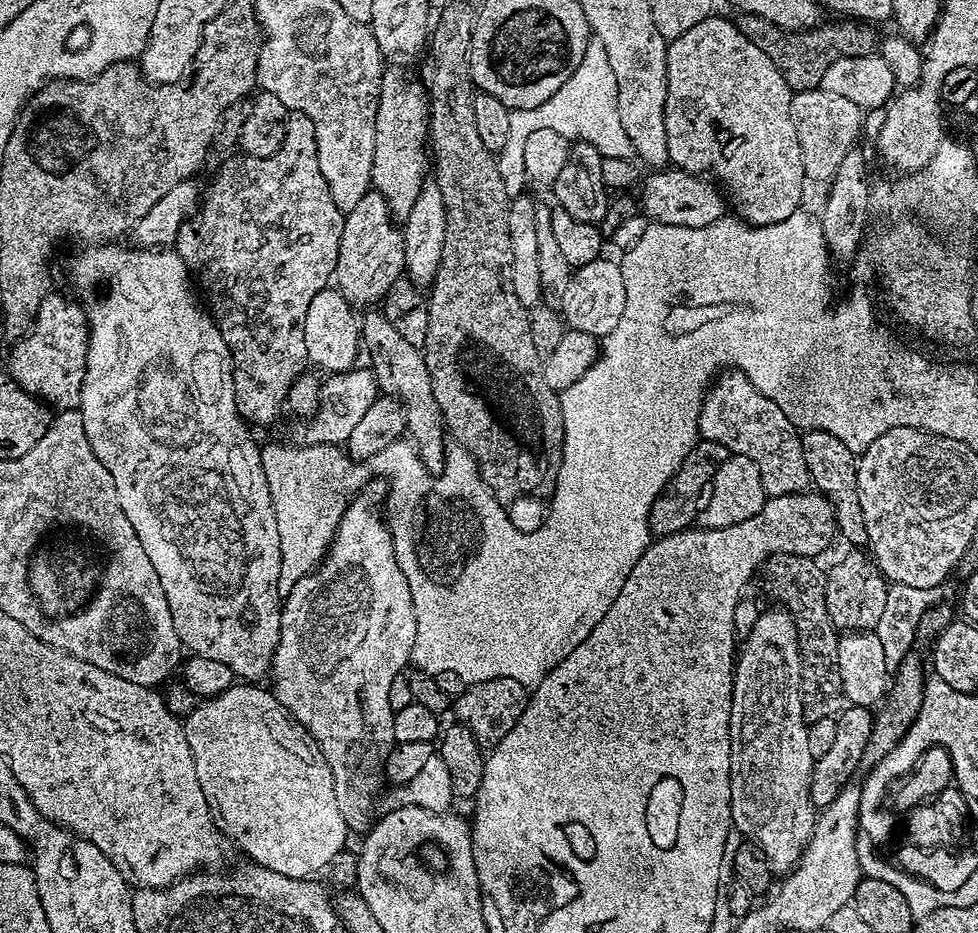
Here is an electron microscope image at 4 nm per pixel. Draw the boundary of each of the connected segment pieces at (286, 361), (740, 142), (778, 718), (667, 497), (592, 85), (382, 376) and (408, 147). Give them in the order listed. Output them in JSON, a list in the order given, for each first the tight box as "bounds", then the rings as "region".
[{"bounds":[174,111,345,426],"region":[[[289,111],[288,121],[286,122],[286,138],[282,138],[282,146],[274,154],[270,154],[266,158],[243,154],[232,154],[228,157],[230,157],[229,160],[217,170],[216,177],[213,178],[208,192],[206,188],[203,193],[198,215],[195,218],[185,220],[184,225],[181,226],[180,233],[176,235],[174,251],[180,255],[182,262],[188,269],[196,270],[196,268],[200,268],[199,287],[202,292],[202,287],[204,287],[205,293],[203,292],[203,295],[206,297],[210,315],[220,328],[222,338],[232,355],[232,373],[234,374],[238,414],[252,426],[255,426],[255,424],[272,424],[279,418],[280,411],[285,411],[291,384],[309,367],[306,330],[304,329],[306,326],[306,310],[310,310],[310,301],[313,300],[314,294],[318,294],[322,289],[329,287],[330,281],[335,277],[336,263],[338,262],[338,242],[342,242],[345,213],[340,212],[338,206],[334,206],[334,198],[330,198],[330,186],[326,182],[326,178],[322,178],[322,170],[318,166],[318,142],[316,141],[314,123],[306,114]]]},{"bounds":[664,14,806,226],"region":[[[719,14],[707,16],[705,20],[698,22],[698,26],[686,30],[686,34],[671,41],[668,46],[668,97],[666,98],[664,121],[666,122],[666,146],[669,161],[675,167],[681,168],[683,172],[710,174],[711,179],[718,182],[719,187],[726,193],[731,207],[732,204],[736,207],[735,215],[746,224],[766,226],[790,218],[790,214],[801,211],[800,199],[804,196],[804,184],[806,185],[802,146],[798,142],[796,124],[792,121],[793,95],[792,87],[786,82],[786,78],[782,78],[778,66],[774,66],[774,62],[770,62],[770,58],[766,54],[762,54],[762,50],[758,50],[758,46],[754,46],[754,42],[750,42],[750,38],[746,38],[746,34],[740,32],[739,23],[732,21],[731,24],[730,21],[723,20]]]},{"bounds":[730,606,818,874],"region":[[[772,606],[769,612],[764,612],[752,624],[748,637],[743,637],[738,648],[738,655],[734,661],[732,673],[732,705],[730,706],[730,806],[732,807],[732,823],[735,831],[741,832],[741,837],[756,844],[766,854],[773,873],[787,874],[796,867],[807,843],[810,842],[811,832],[814,830],[818,809],[812,802],[810,782],[812,781],[812,765],[814,757],[810,754],[810,738],[808,737],[809,721],[806,719],[806,696],[800,693],[802,688],[802,657],[800,643],[796,638],[796,626],[791,614],[780,606]]]},{"bounds":[648,439,730,537],"region":[[[697,439],[695,446],[686,454],[682,466],[663,490],[660,496],[652,503],[652,509],[648,515],[648,527],[653,537],[669,536],[675,532],[682,532],[685,528],[691,528],[697,523],[710,502],[710,494],[714,490],[714,474],[722,462],[730,455],[726,446],[722,446],[713,440]]]},{"bounds":[496,35,636,198],"region":[[[589,35],[586,54],[582,54],[578,70],[574,70],[572,77],[562,82],[558,94],[542,102],[542,106],[534,106],[530,110],[518,108],[510,114],[510,135],[506,146],[502,146],[496,156],[498,174],[502,174],[502,182],[509,198],[515,198],[525,191],[522,150],[526,150],[526,138],[530,138],[534,130],[554,130],[567,136],[569,141],[580,141],[594,146],[604,158],[631,160],[636,156],[630,138],[626,138],[626,130],[622,130],[622,118],[618,118],[618,82],[606,54],[606,46],[602,46],[598,37]]]},{"bounds":[362,310,446,474],"region":[[[368,310],[363,313],[362,340],[367,351],[368,348],[372,351],[370,370],[376,376],[377,389],[381,393],[396,397],[404,405],[407,435],[411,443],[416,445],[416,452],[426,470],[438,474],[444,468],[446,425],[442,410],[434,398],[430,370],[424,361],[423,351],[410,346],[410,342],[406,342],[406,338],[398,334],[394,322],[390,322],[390,318],[386,318],[380,310]]]},{"bounds":[372,67,430,218],"region":[[[390,67],[381,78],[381,96],[378,102],[377,132],[374,134],[374,166],[372,167],[372,188],[386,198],[393,217],[407,218],[414,210],[414,202],[418,202],[418,194],[423,190],[430,176],[430,133],[428,117],[430,115],[430,96],[416,80],[408,80],[408,76],[400,68]]]}]

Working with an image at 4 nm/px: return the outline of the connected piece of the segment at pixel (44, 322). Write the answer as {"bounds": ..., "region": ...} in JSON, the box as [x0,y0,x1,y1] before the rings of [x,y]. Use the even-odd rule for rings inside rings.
{"bounds":[8,294,88,409],"region":[[[55,294],[45,296],[31,329],[11,345],[12,353],[8,356],[11,383],[22,386],[53,409],[79,409],[82,382],[86,378],[88,330],[88,313],[79,303],[71,304]]]}

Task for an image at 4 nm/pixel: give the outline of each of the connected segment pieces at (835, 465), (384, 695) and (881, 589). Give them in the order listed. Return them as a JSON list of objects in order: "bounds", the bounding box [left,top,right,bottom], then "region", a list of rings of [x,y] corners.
[{"bounds":[801,429,868,546],"region":[[[807,429],[801,435],[802,458],[806,458],[808,479],[815,491],[827,497],[836,512],[836,530],[841,537],[849,540],[849,545],[864,546],[868,543],[866,522],[862,518],[862,506],[858,502],[858,482],[856,481],[857,453],[849,450],[841,440],[834,438],[826,430]]]},{"bounds":[270,483,416,834],"region":[[[369,483],[340,515],[336,537],[320,565],[306,573],[283,597],[280,637],[270,673],[276,701],[310,733],[314,742],[318,742],[334,774],[338,810],[342,810],[342,818],[346,818],[349,829],[359,834],[367,833],[374,824],[372,795],[380,780],[382,784],[384,764],[394,747],[390,682],[405,671],[404,667],[409,667],[416,637],[410,586],[406,574],[398,566],[388,521],[382,515],[381,505],[380,508],[376,505],[385,496],[383,483]]]},{"bounds":[824,550,890,632],"region":[[[848,550],[844,557],[824,577],[826,586],[826,610],[832,624],[838,630],[849,632],[866,632],[875,629],[878,618],[886,606],[886,594],[890,584],[880,573],[871,555],[864,550]]]}]

